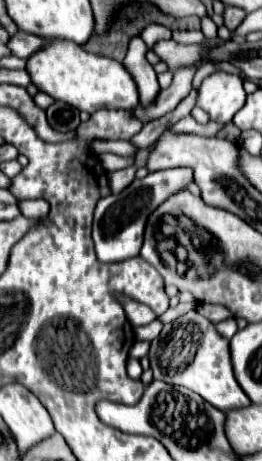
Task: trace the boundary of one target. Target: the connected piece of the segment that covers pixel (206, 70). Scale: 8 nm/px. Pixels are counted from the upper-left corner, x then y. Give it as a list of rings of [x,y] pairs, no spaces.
[[[211,62],[202,65],[194,75],[194,80],[193,80],[194,89],[198,89],[204,78],[213,74],[217,70],[218,70],[217,67]]]

